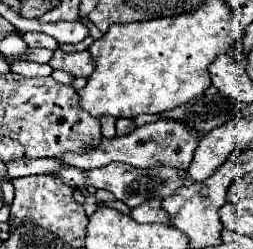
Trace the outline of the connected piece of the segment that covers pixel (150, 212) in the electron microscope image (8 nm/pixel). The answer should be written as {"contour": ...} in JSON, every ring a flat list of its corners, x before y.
{"contour":[[151,200,147,204,141,204,139,208,133,208,131,218,141,224,171,224,167,212,163,212,161,208,161,200]]}

